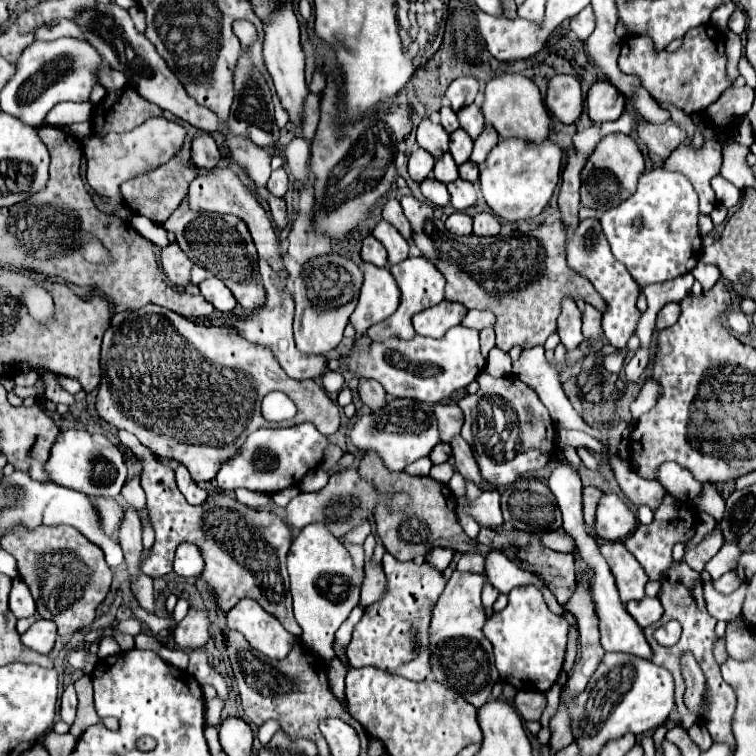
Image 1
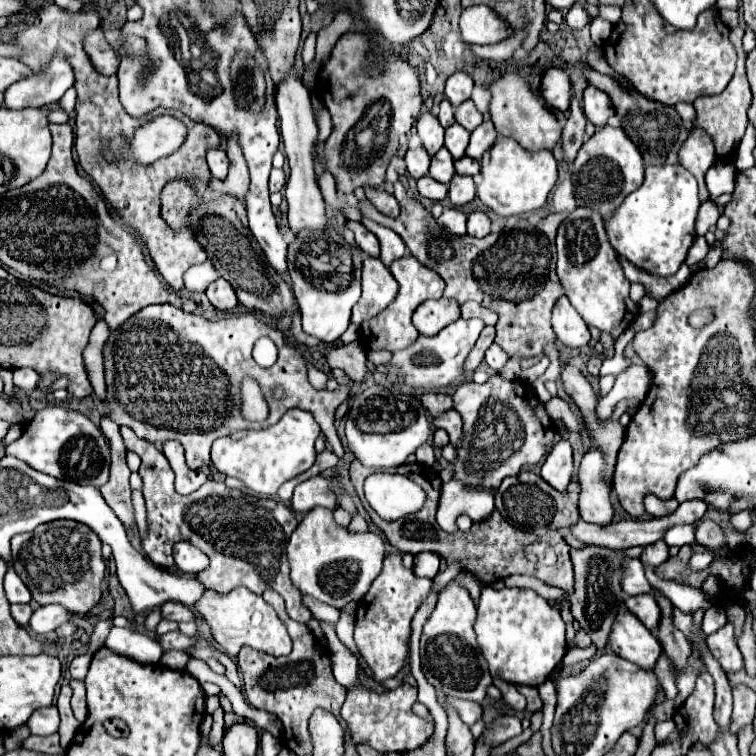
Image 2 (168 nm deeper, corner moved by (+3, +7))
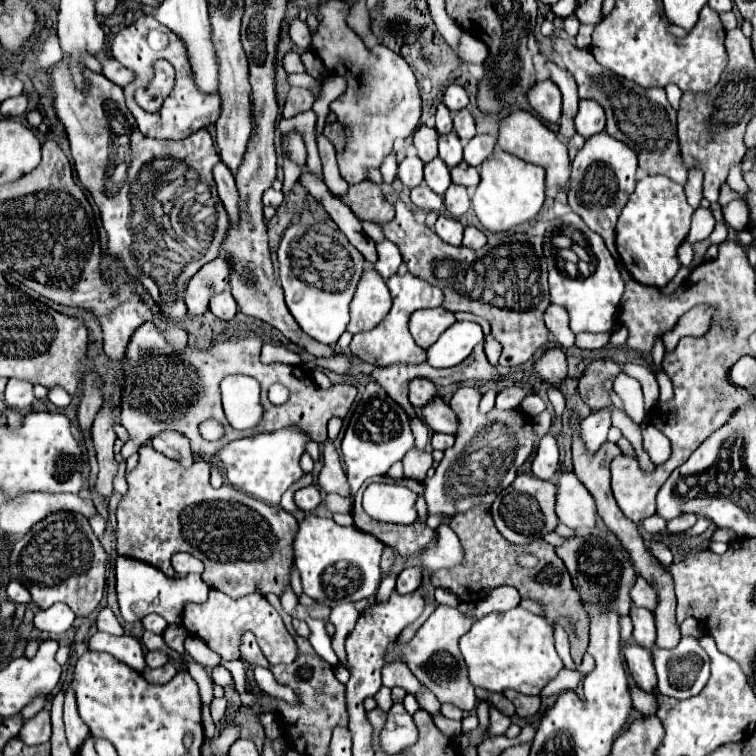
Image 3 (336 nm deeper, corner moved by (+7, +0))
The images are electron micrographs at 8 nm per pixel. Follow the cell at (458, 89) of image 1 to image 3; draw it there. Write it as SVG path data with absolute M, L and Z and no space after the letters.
M451 85L451 87L447 87L447 91L445 91L443 103L447 105L447 109L449 109L451 113L457 113L457 111L461 111L463 107L467 107L467 103L469 103L467 91L465 91L463 87L459 87L459 85Z

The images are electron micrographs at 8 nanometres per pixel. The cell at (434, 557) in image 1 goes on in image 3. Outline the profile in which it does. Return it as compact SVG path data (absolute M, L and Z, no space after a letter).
M409 567L409 569L403 569L397 577L397 585L395 589L401 593L401 595L407 595L411 591L415 591L419 585L421 585L421 579L423 579L423 573L419 567Z

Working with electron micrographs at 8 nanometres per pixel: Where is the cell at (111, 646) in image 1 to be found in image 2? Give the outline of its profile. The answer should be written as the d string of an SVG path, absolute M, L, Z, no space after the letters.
M51 604L51 606L41 606L39 610L33 612L27 628L31 634L37 636L45 636L49 632L53 632L57 626L61 626L63 622L72 622L79 628L83 628L90 635L94 631L94 627L83 616L77 614L69 614L63 606L59 604Z

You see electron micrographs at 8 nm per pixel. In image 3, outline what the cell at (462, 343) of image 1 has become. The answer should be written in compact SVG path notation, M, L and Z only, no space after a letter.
M457 321L427 349L427 363L439 369L459 365L483 341L483 331L477 323Z

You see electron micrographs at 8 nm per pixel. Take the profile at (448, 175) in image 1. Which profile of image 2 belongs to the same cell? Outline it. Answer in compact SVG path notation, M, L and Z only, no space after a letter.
M443 146L433 158L431 158L431 168L429 174L443 184L449 184L449 180L455 176L455 168L453 168L453 156L449 154L449 150Z

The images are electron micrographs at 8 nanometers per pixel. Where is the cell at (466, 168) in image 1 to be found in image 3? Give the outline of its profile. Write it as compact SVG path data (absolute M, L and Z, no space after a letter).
M461 161L457 167L451 169L451 177L455 185L463 185L463 187L477 187L479 185L479 171L471 165L467 165L465 161Z

